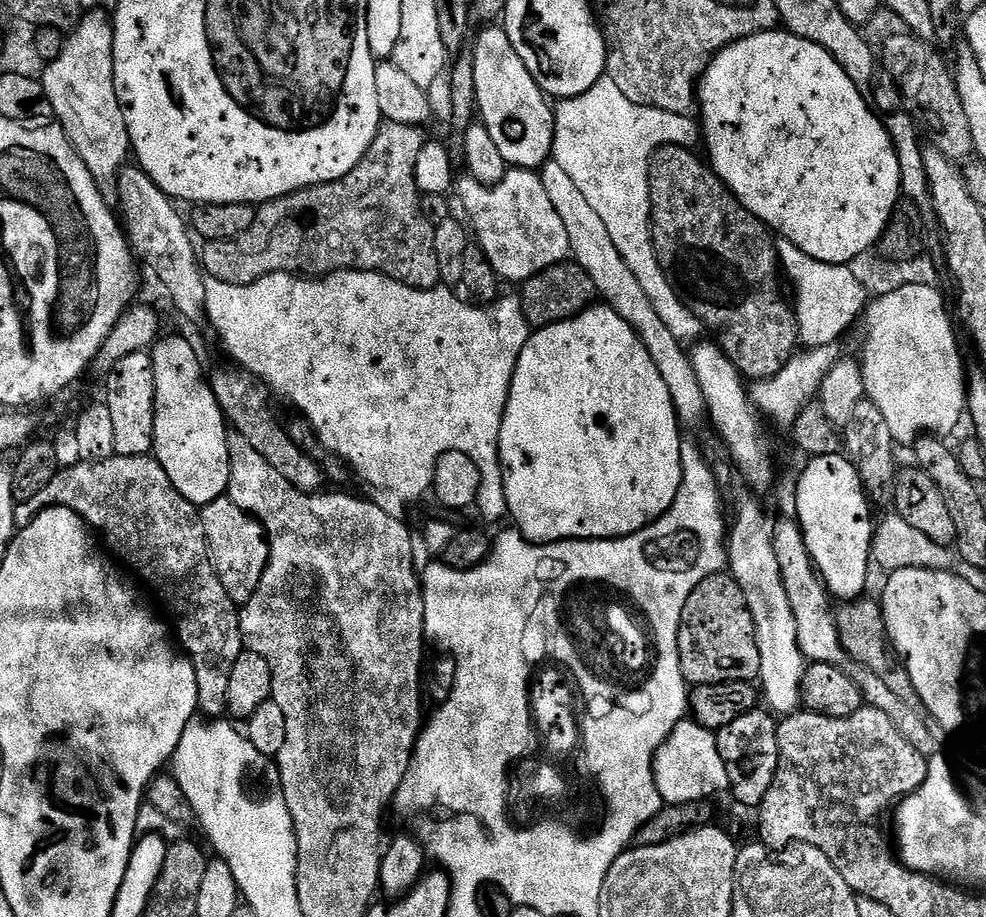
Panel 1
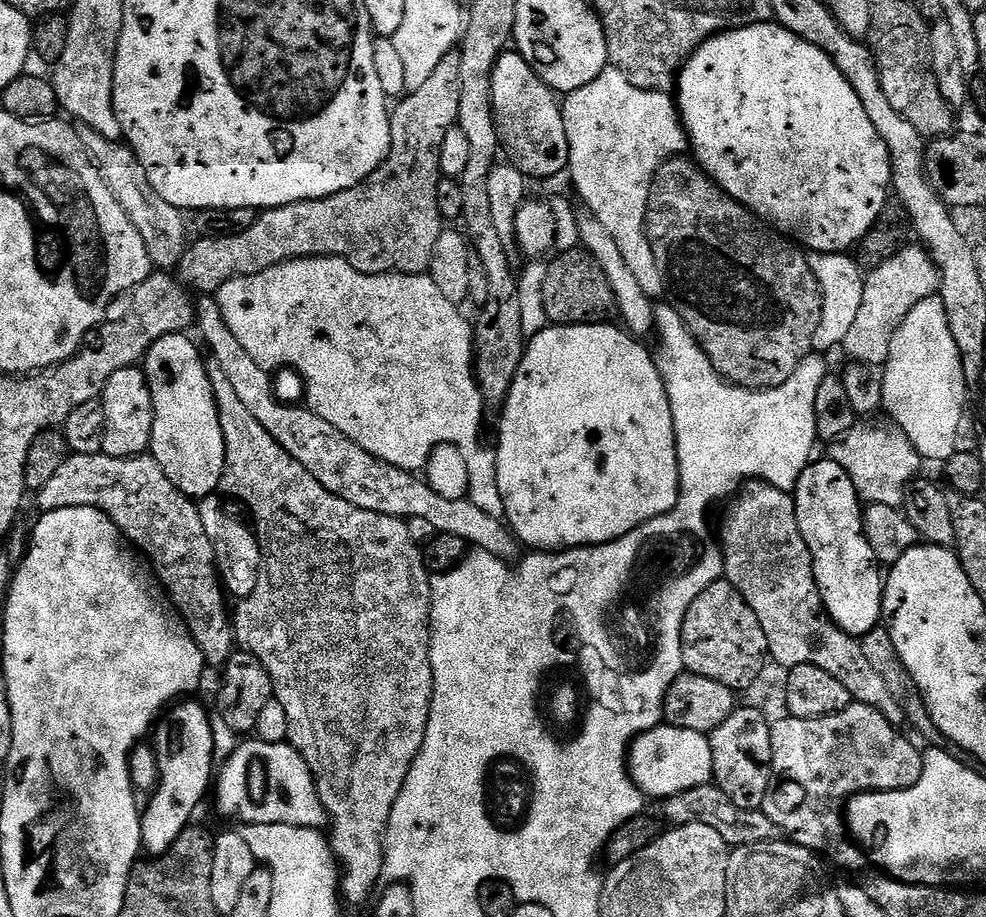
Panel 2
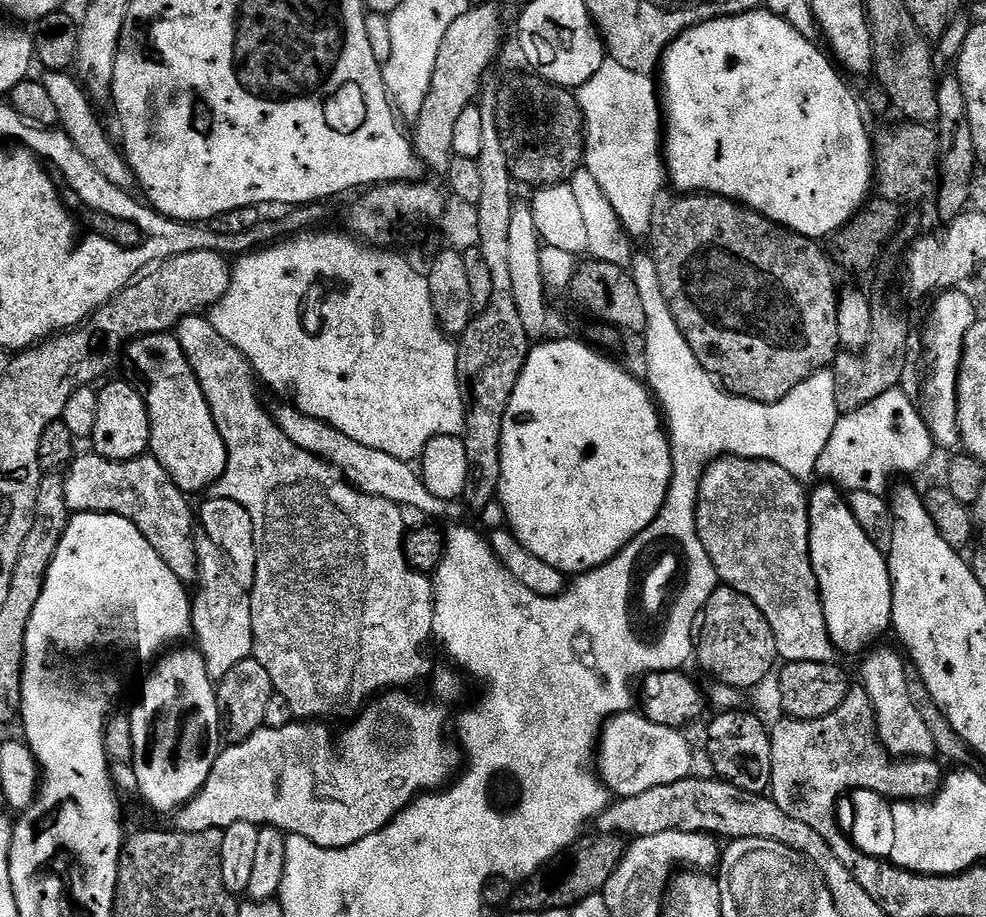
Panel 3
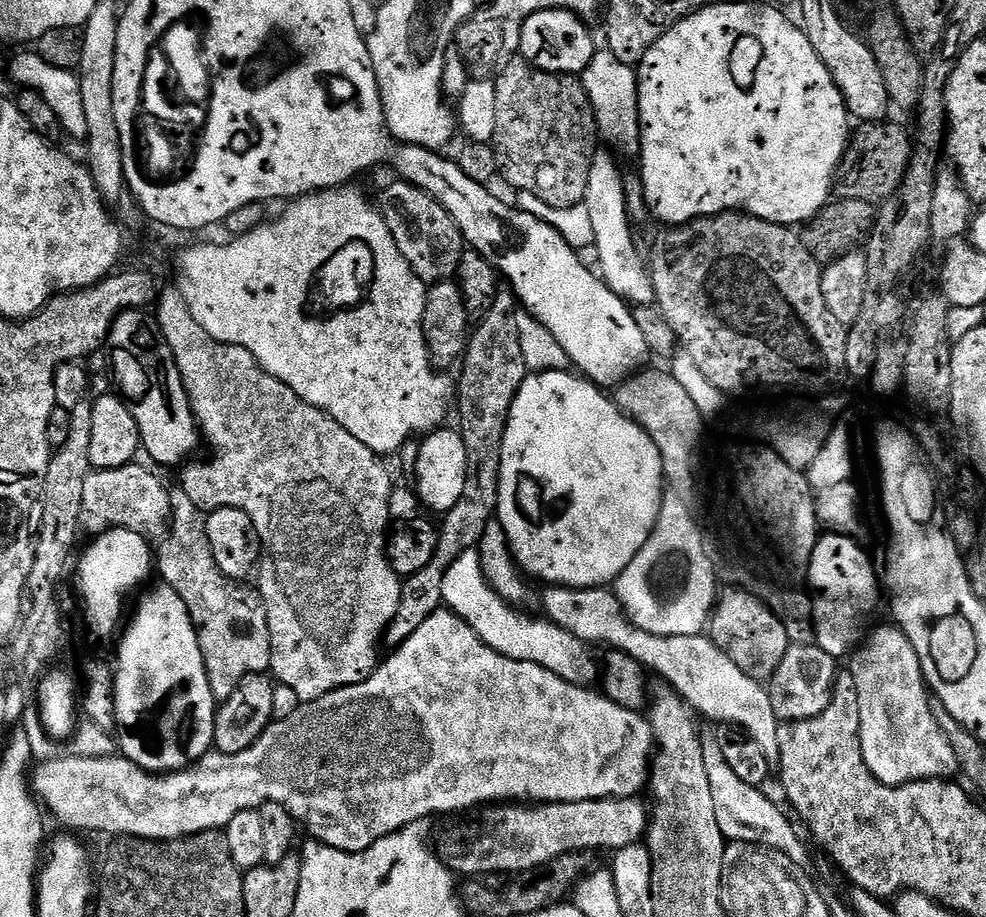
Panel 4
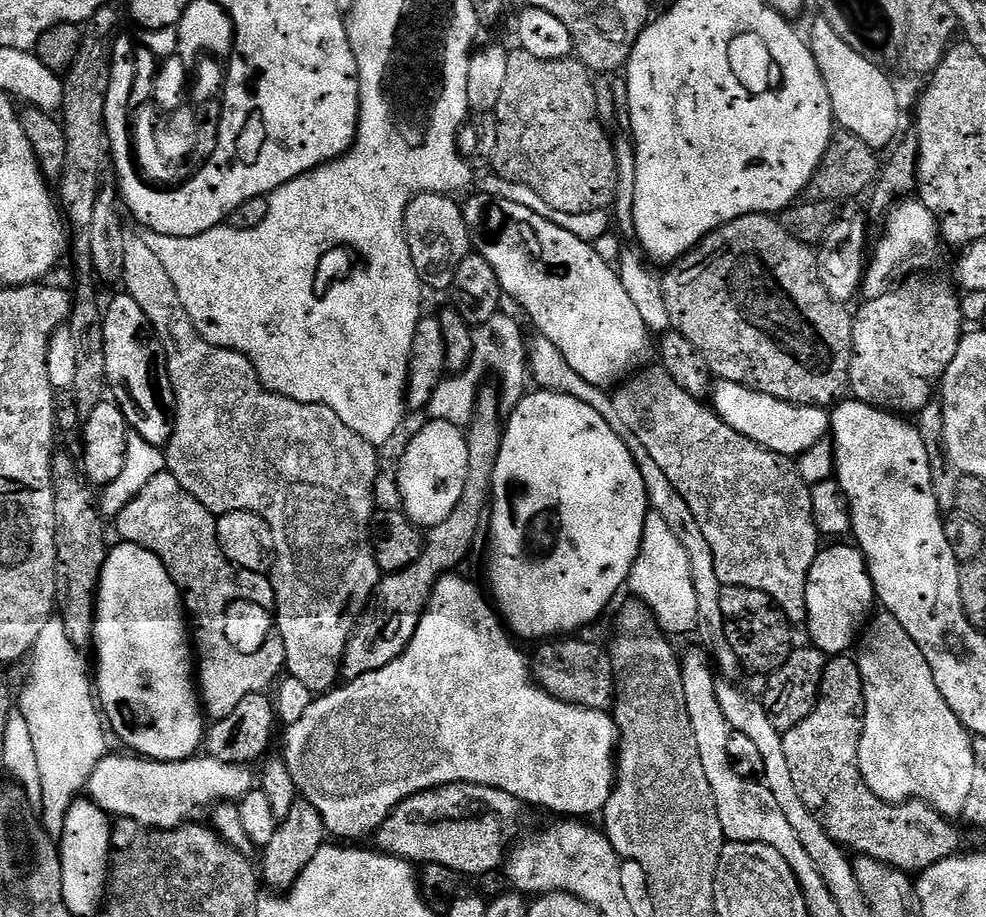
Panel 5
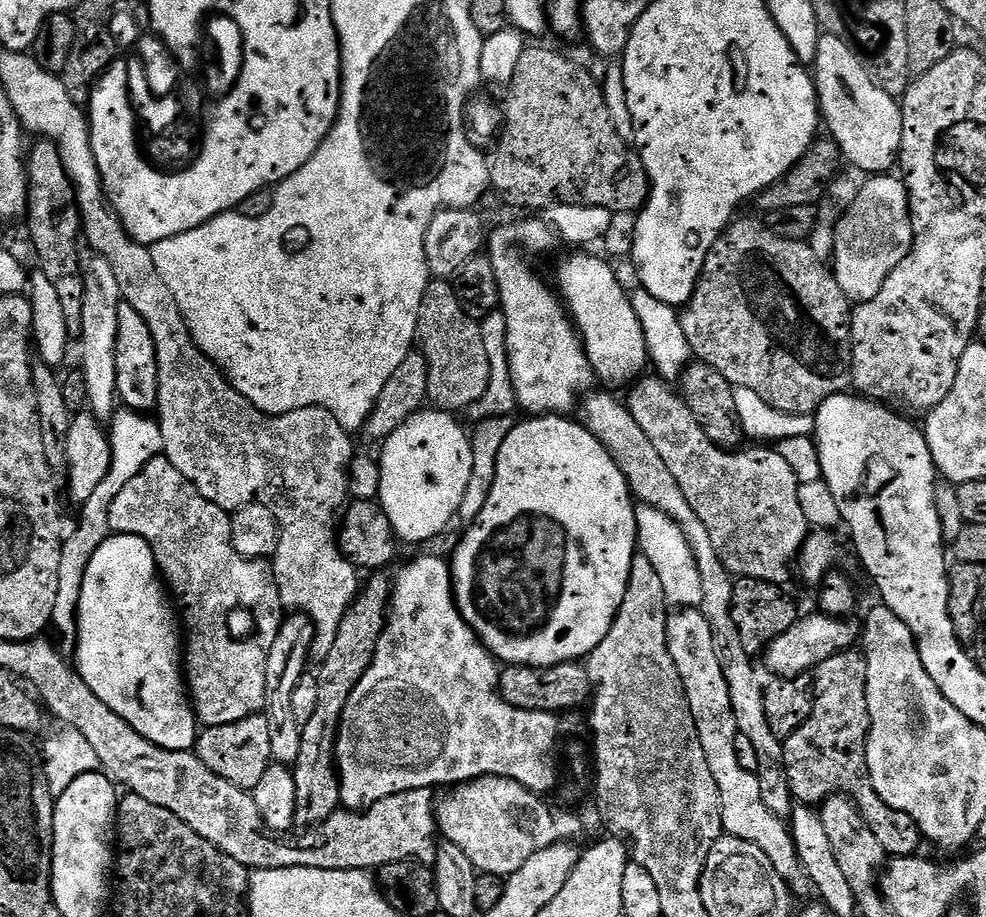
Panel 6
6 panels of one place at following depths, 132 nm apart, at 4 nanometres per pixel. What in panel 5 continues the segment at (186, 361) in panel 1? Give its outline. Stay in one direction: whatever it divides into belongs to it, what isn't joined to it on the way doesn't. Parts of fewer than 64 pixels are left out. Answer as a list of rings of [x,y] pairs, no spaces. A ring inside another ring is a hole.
[[[126,294],[119,295],[109,304],[107,301],[104,308],[108,392],[122,410],[129,429],[163,449],[176,423],[176,395],[170,382],[168,359],[154,326],[150,326],[150,318],[142,314],[142,306]]]

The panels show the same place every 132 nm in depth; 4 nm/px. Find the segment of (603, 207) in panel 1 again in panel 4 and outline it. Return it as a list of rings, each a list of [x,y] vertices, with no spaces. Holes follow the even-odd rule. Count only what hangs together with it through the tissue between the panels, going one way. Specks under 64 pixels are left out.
[[[607,50],[597,51],[592,60],[584,68],[582,83],[592,103],[596,115],[596,126],[605,145],[611,146],[617,153],[640,151],[640,111],[638,110],[638,86],[636,85],[637,69],[631,64],[618,62],[614,54]]]

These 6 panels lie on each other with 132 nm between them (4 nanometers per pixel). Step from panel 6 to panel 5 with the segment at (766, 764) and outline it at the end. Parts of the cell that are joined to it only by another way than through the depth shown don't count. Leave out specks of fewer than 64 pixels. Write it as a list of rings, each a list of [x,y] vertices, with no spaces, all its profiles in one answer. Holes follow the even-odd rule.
[[[537,335],[529,343],[528,370],[535,384],[539,389],[548,392],[564,393],[567,396],[578,398],[579,401],[585,402],[588,406],[598,411],[608,425],[624,439],[627,448],[631,450],[635,464],[642,474],[643,484],[646,486],[648,504],[651,511],[665,519],[666,526],[673,531],[678,542],[682,543],[682,548],[690,558],[690,574],[694,578],[694,594],[698,594],[698,618],[694,629],[695,635],[700,635],[699,643],[710,653],[719,675],[724,678],[736,678],[739,672],[742,672],[742,665],[738,654],[734,654],[734,646],[730,646],[730,638],[726,638],[726,626],[722,618],[722,594],[720,593],[722,585],[718,582],[718,574],[714,570],[714,550],[710,550],[710,542],[707,541],[695,521],[694,514],[690,511],[690,506],[676,489],[670,478],[666,477],[658,467],[658,462],[650,457],[650,452],[646,446],[634,437],[632,431],[622,422],[615,411],[611,395],[603,388],[596,387],[582,378],[580,374],[571,369],[566,358],[562,357],[562,352],[549,339]]]

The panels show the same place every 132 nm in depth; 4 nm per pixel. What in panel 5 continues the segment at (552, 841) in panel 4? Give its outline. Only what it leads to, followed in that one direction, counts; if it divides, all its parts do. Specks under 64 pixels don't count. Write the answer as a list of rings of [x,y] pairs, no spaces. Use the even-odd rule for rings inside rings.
[[[444,784],[441,788],[431,788],[429,792],[419,792],[403,800],[374,833],[375,847],[416,866],[437,864],[450,866],[450,870],[459,872],[464,878],[484,876],[505,863],[510,845],[517,839],[516,823],[520,820],[520,811],[520,800],[506,794],[506,790],[481,784]]]

